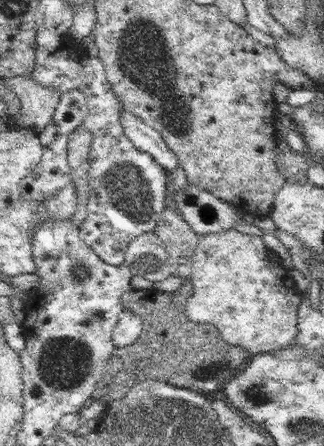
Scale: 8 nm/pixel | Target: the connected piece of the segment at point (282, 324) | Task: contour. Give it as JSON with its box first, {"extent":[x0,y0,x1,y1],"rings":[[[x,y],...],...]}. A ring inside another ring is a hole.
{"extent":[187,229,301,360],"rings":[[[235,229],[200,236],[189,276],[193,292],[187,300],[187,316],[193,322],[214,324],[225,342],[247,349],[247,353],[251,354],[249,360],[259,353],[286,349],[298,333],[297,309],[301,294],[288,271],[279,254],[270,249],[261,236],[237,232]]]}

